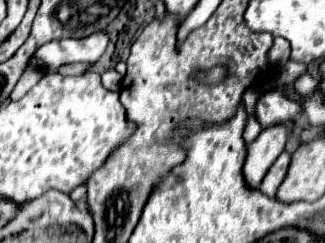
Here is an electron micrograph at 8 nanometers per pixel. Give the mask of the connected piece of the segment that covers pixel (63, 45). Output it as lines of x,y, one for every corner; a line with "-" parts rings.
97,32
81,40
75,40
75,38
53,40
53,42
43,44
33,54
31,64
35,62
35,66
47,74
59,72
67,64
79,64
79,62
91,64
91,62
97,62
101,54
105,52
107,40
109,38
105,32

